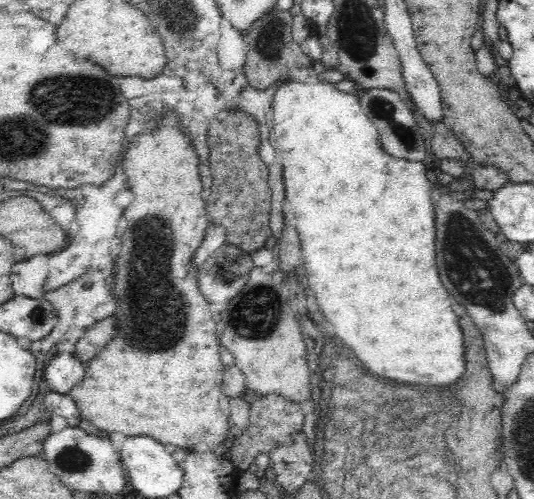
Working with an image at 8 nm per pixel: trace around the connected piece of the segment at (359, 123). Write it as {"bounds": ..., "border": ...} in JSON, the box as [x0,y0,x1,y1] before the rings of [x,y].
{"bounds":[271,75,465,385],"border":[[[311,75],[310,82],[282,83],[273,95],[271,105],[274,122],[271,137],[278,150],[279,161],[283,167],[285,198],[295,217],[295,225],[301,244],[304,266],[303,278],[310,286],[310,301],[322,309],[335,329],[335,335],[355,353],[358,361],[364,363],[370,371],[380,377],[394,378],[410,383],[422,382],[422,385],[442,385],[457,381],[465,373],[464,340],[458,326],[459,317],[452,313],[450,295],[438,279],[434,267],[434,209],[436,203],[430,198],[431,182],[426,176],[426,166],[420,161],[406,161],[394,158],[381,146],[379,131],[364,113],[359,97],[338,90],[336,83],[321,81]]]}

